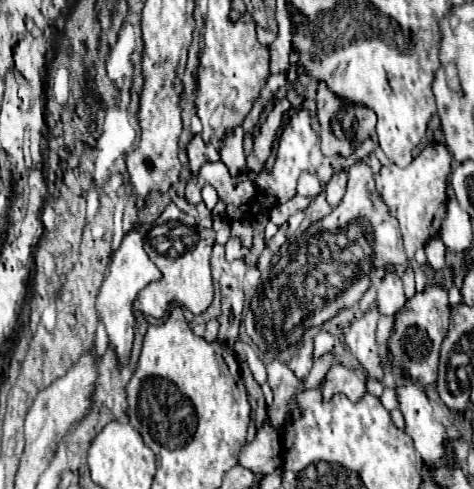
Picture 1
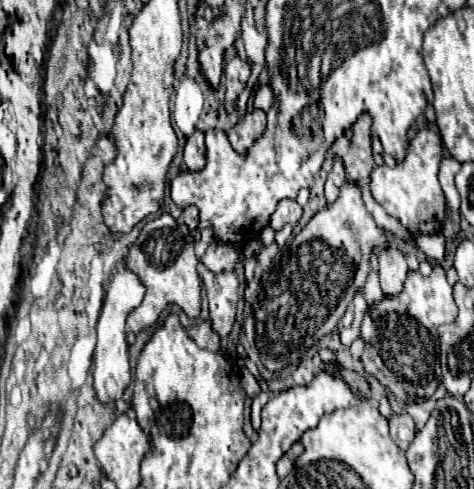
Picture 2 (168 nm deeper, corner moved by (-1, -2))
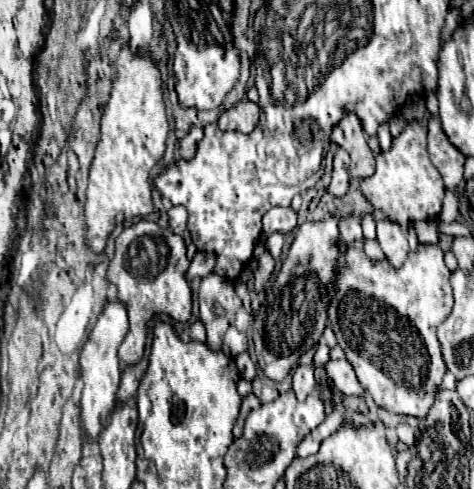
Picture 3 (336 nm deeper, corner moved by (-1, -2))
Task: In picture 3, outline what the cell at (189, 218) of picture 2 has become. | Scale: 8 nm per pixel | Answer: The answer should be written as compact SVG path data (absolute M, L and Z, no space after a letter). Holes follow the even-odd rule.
M170 207L168 217L170 217L170 229L174 233L184 233L186 231L186 227L188 227L188 211L184 207Z

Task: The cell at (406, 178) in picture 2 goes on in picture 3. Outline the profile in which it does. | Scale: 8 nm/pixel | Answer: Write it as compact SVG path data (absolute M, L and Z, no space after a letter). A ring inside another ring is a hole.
M410 121L406 129L392 139L392 149L388 153L376 155L376 173L368 181L360 183L364 197L382 211L386 219L396 221L398 225L408 225L408 221L430 221L438 219L444 199L444 183L438 169L428 157L426 127L418 121Z

